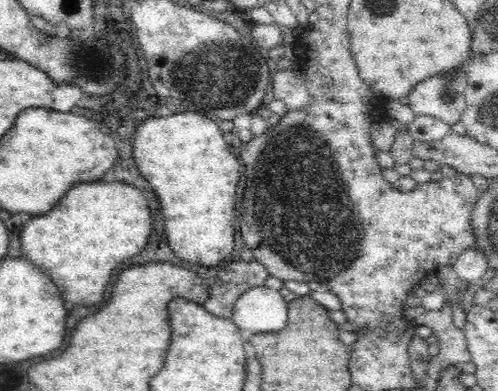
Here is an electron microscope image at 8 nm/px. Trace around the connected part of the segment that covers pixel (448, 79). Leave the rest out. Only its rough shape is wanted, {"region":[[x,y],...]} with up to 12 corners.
{"region":[[463,67],[429,77],[409,92],[417,116],[447,125],[466,106]]}

